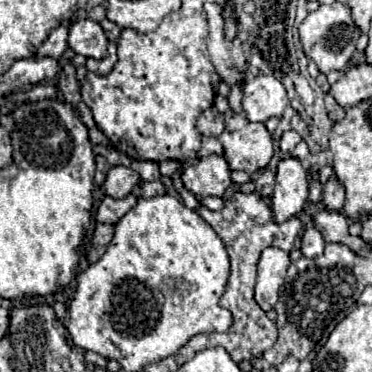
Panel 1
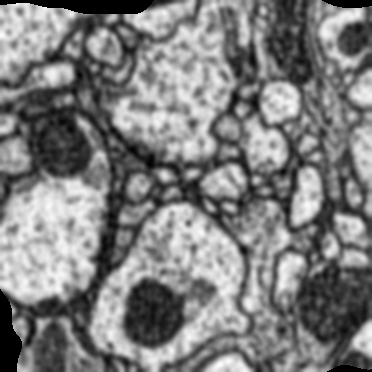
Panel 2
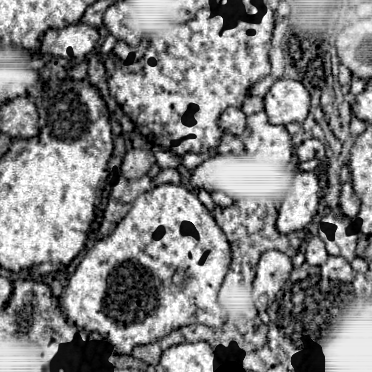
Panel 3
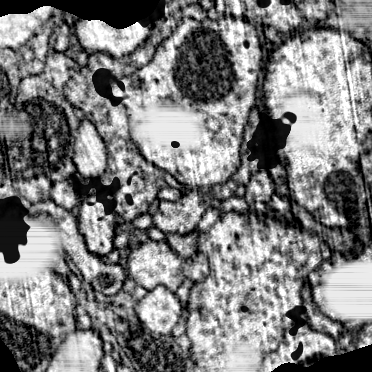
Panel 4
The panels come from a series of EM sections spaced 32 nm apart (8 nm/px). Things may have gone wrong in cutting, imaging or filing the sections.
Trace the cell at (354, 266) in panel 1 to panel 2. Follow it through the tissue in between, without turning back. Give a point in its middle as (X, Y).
(337, 295)

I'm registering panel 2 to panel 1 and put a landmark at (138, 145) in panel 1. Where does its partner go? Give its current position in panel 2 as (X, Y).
(155, 149)

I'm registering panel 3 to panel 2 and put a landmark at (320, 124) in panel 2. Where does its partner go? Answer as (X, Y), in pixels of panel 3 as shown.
(325, 130)

